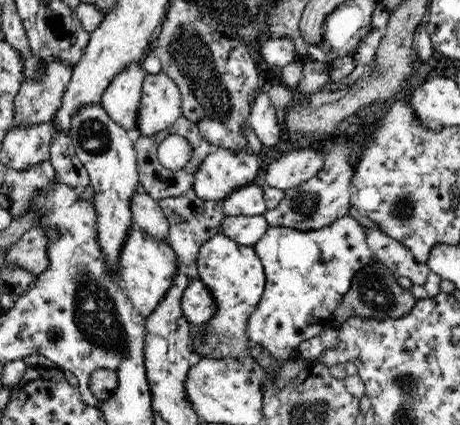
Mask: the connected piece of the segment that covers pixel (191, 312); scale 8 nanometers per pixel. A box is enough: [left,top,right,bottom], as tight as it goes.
[181,279,217,327]

